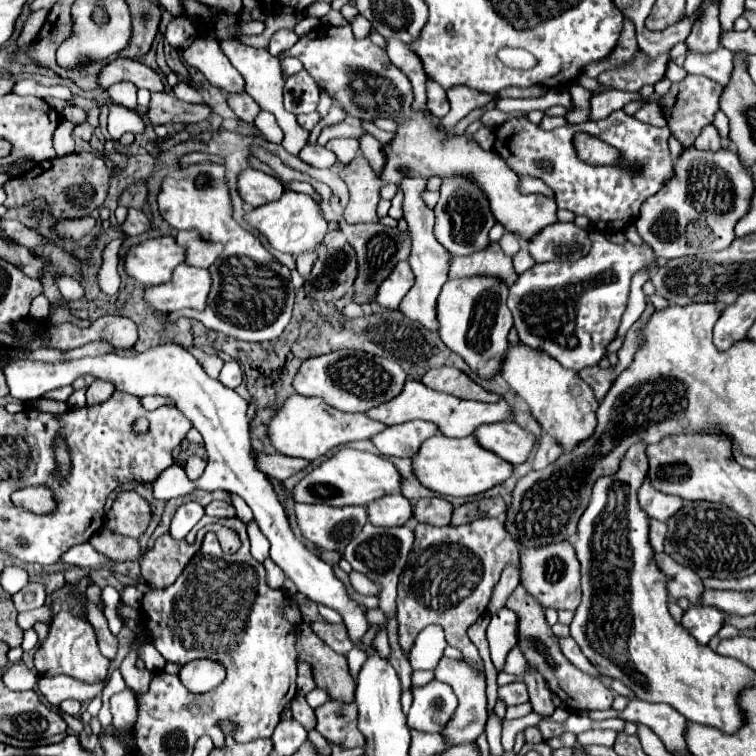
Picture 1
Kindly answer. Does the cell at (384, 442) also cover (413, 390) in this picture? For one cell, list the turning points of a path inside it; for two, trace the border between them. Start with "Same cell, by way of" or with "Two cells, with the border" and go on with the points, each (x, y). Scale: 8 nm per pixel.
Two cells, with the border (387, 427), (398, 424), (404, 424), (404, 422), (410, 422), (410, 420), (425, 420), (433, 422), (439, 428), (439, 433)

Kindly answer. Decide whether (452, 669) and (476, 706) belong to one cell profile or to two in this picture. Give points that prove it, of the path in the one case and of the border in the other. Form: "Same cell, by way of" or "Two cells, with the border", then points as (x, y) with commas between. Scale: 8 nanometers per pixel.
Same cell, by way of (472, 684)

